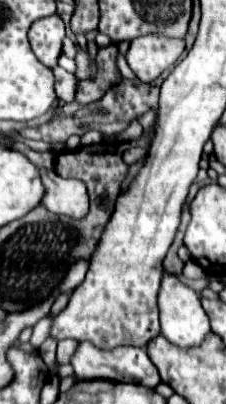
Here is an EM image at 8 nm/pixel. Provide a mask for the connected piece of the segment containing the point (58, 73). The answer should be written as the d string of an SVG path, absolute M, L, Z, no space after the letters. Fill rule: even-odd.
M57 66L53 72L55 72L55 92L57 92L57 98L63 100L63 102L73 102L79 78L75 74L69 74L61 66Z

